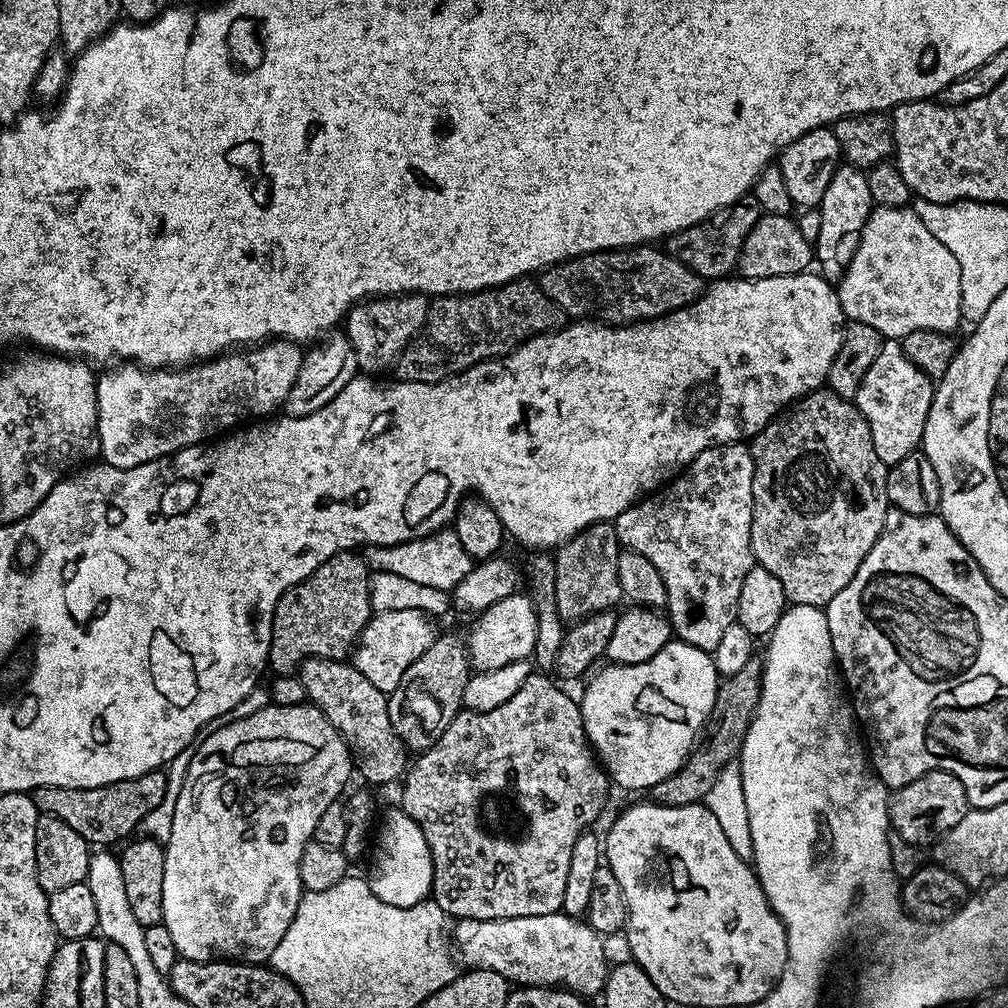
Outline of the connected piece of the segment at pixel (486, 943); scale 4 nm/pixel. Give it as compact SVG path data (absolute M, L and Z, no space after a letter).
M563 910L554 914L538 914L537 916L527 916L526 918L498 918L497 920L457 919L451 925L450 936L454 941L455 947L458 949L458 960L461 965L468 964L464 966L467 966L469 969L481 968L482 970L494 970L498 974L502 974L504 980L516 986L531 986L534 988L554 988L559 986L561 989L576 993L581 998L589 998L588 996L599 997L603 993L610 971L608 952L604 949L604 944L606 944L605 937L601 936L599 932L595 932L583 919L568 916Z

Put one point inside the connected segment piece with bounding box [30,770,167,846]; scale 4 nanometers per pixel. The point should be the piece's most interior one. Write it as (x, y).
(104, 815)

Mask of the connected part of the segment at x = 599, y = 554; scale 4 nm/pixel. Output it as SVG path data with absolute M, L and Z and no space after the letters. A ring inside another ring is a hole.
M612 522L586 526L574 538L555 549L554 598L558 602L561 620L584 620L595 612L615 609L615 604L621 603L622 586L618 582L618 558L621 551L622 545L616 533L616 525Z

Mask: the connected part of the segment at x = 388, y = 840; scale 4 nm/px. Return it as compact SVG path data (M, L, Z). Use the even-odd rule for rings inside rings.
M395 806L388 812L388 821L374 836L376 853L372 856L372 890L382 902L390 906L409 908L429 899L432 894L432 855L426 842L426 834L416 822L404 812L403 807Z

